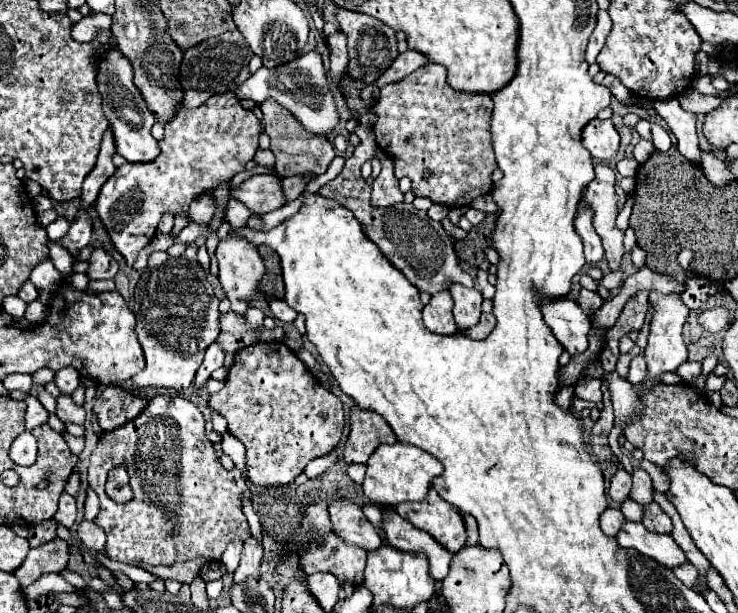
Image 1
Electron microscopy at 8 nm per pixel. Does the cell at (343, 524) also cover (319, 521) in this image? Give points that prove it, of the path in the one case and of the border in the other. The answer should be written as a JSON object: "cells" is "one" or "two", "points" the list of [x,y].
{"cells":"two","points":[[327,504],[334,531],[347,544],[358,545],[358,547],[362,547],[367,552]]}

